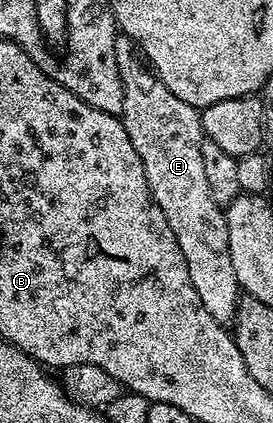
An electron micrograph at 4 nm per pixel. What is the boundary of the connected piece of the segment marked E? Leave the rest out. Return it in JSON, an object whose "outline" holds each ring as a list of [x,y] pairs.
{"outline":[[[117,36],[114,55],[118,55],[118,75],[122,75],[122,111],[118,116],[126,127],[126,135],[130,135],[130,143],[134,143],[134,151],[138,151],[138,159],[142,159],[154,203],[162,207],[162,215],[166,215],[166,223],[170,223],[170,231],[174,231],[174,239],[178,239],[182,255],[186,255],[190,283],[194,283],[194,291],[198,291],[202,307],[206,307],[220,325],[227,326],[236,316],[236,304],[240,302],[242,290],[234,275],[234,263],[230,263],[228,218],[225,210],[214,203],[214,195],[210,195],[210,187],[206,183],[206,166],[202,164],[202,143],[206,138],[200,125],[200,113],[190,103],[182,103],[182,99],[178,99],[178,95],[160,81],[138,56],[136,44],[130,38]]]}

